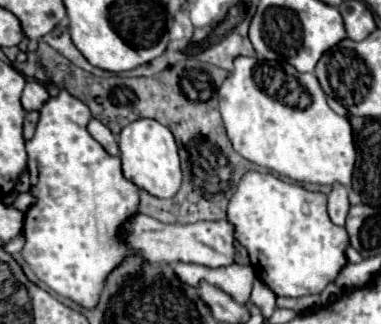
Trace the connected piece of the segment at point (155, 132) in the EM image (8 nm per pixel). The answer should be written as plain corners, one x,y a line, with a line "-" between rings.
136,120
122,128
120,132
120,158
122,158
122,172
126,180
134,182
138,188
150,192
158,198
172,198
182,182
180,172
180,158
178,146
172,132
156,120

